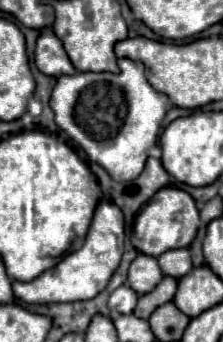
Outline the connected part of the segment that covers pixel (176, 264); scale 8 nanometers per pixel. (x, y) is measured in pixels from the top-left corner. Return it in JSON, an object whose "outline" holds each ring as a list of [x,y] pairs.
{"outline":[[[168,249],[158,257],[160,269],[164,275],[172,275],[174,279],[184,277],[192,269],[192,259],[188,249]]]}

